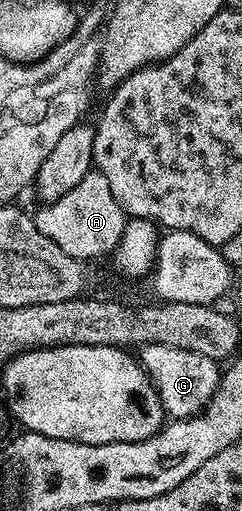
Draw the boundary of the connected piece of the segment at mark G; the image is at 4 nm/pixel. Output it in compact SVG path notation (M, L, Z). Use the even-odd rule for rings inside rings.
M145 345L138 350L137 360L155 382L164 414L175 419L195 416L211 400L219 386L220 366L213 359L193 351L181 351L177 347L164 345Z

